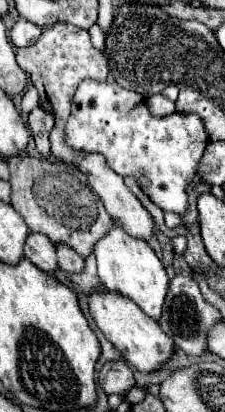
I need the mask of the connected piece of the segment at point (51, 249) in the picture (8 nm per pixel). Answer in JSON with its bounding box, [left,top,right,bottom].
[25,233,57,275]

